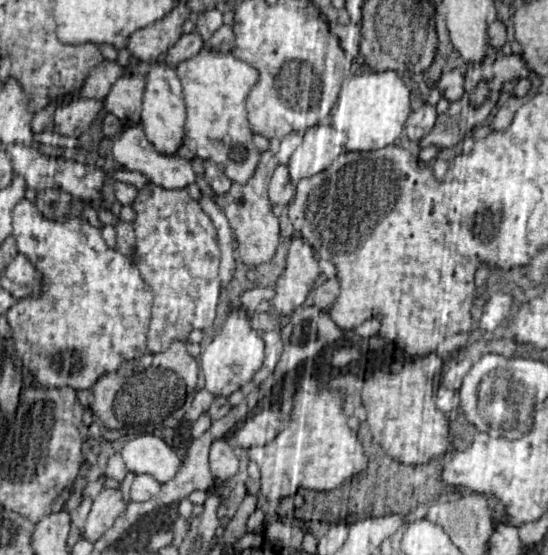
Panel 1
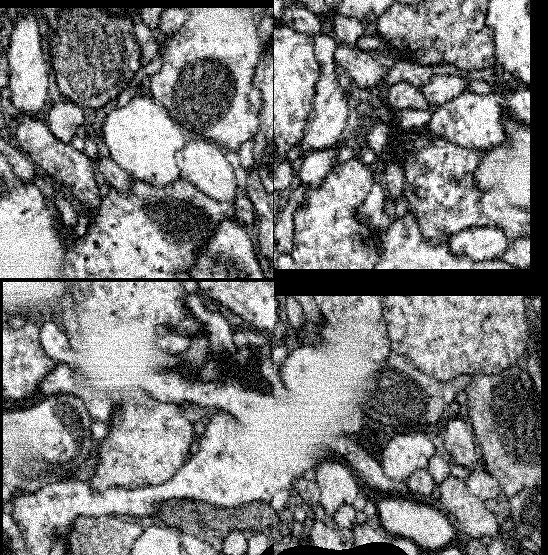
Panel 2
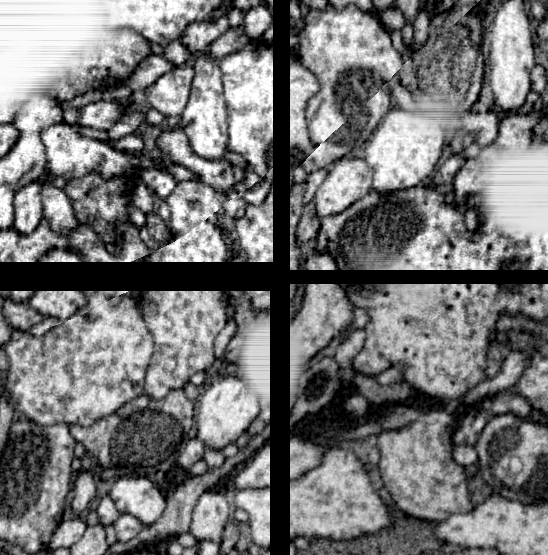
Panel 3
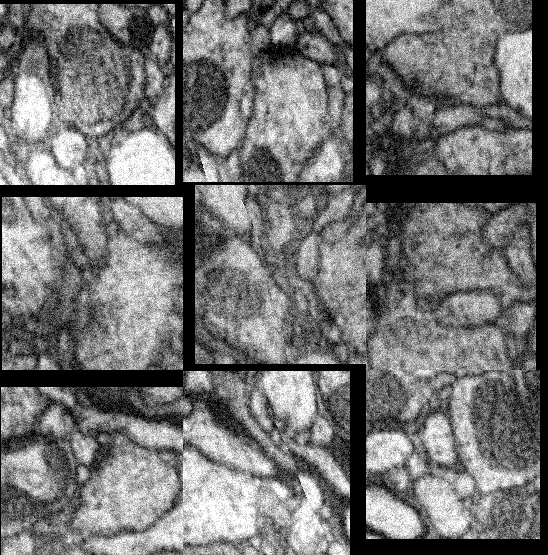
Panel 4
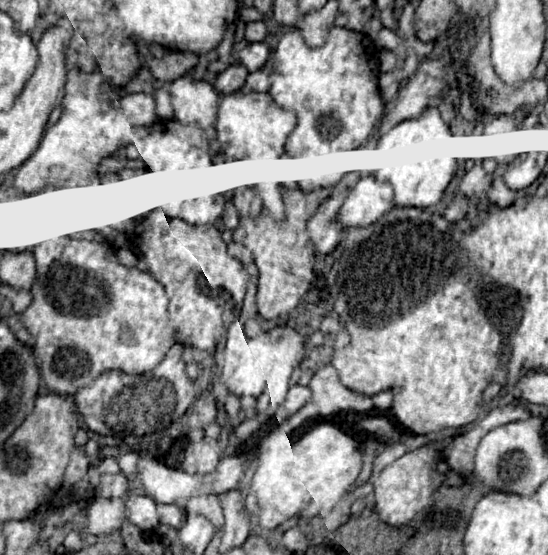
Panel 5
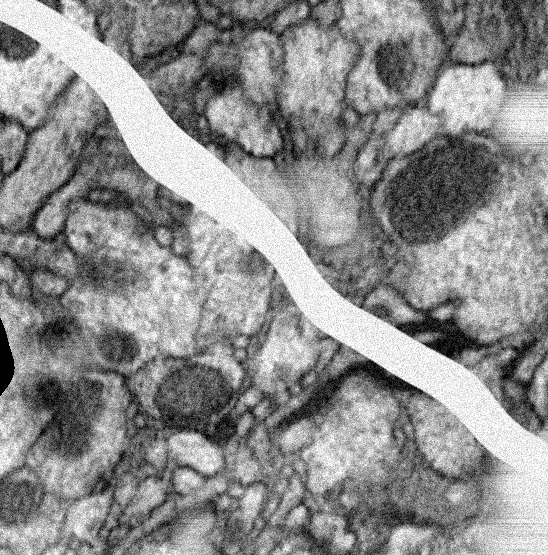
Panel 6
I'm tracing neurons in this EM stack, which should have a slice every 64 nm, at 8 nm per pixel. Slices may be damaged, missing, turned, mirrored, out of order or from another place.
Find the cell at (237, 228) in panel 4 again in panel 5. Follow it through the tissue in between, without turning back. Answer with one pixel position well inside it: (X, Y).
(369, 199)

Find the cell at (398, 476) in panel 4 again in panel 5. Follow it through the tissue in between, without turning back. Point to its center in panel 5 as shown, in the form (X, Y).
(142, 515)

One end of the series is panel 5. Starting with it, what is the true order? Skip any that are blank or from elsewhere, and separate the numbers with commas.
5, 6, 1, 3, 2, 4

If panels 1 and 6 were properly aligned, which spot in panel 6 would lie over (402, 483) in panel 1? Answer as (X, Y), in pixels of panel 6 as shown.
(444, 497)

